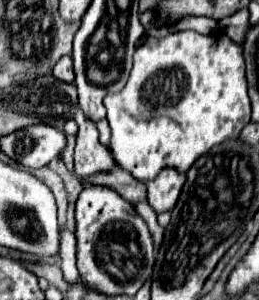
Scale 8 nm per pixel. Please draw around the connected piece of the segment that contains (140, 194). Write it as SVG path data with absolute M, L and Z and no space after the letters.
M118 169L118 171L108 171L108 173L96 173L96 175L88 177L86 181L94 183L94 185L112 187L130 203L146 201L146 183L138 183L138 179L134 179L128 171Z

